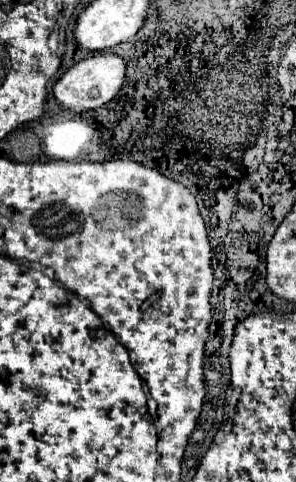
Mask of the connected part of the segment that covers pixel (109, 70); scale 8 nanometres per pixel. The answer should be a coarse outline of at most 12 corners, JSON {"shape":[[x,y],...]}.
{"shape":[[106,52],[74,64],[52,88],[64,110],[100,108],[126,76]]}

